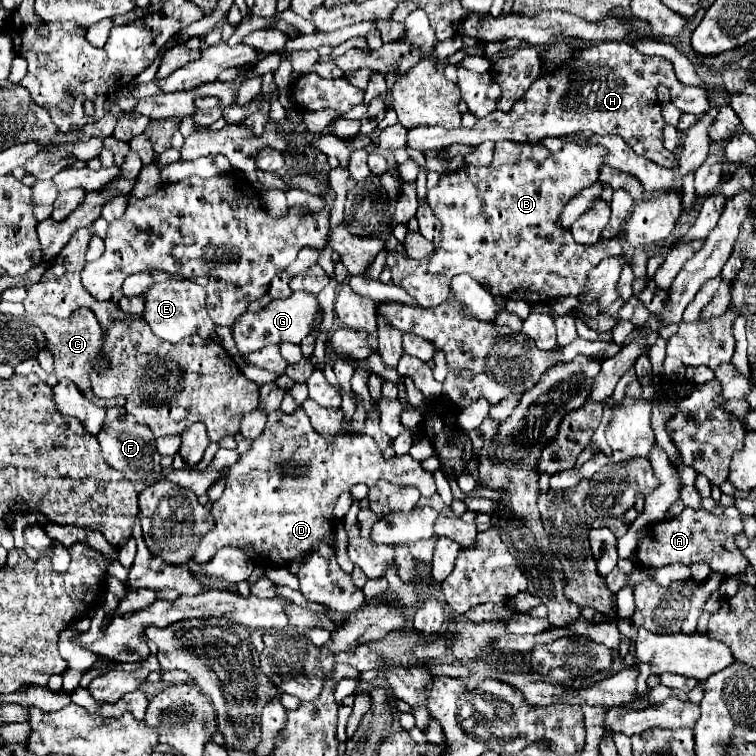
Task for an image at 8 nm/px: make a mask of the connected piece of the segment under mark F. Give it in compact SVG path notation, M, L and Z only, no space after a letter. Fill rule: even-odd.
M112 406L106 410L106 422L100 430L100 434L96 436L100 446L102 446L102 454L104 460L120 470L122 474L126 474L126 478L130 478L130 482L134 482L136 490L140 492L142 488L150 486L150 482L160 480L158 472L160 472L160 456L156 452L154 440L150 434L146 434L146 428L142 428L140 424L134 422L134 418L124 410L124 406Z

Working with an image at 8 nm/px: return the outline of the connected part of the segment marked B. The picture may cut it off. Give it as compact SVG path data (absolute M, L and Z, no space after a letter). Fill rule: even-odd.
M574 140L574 142L566 142L564 148L558 152L558 154L550 154L544 146L530 146L530 144L516 144L516 142L498 142L496 144L496 150L494 150L494 160L486 166L466 166L462 170L456 170L456 172L450 172L450 174L444 174L438 182L436 188L428 190L428 204L434 212L434 216L440 220L440 248L434 248L434 258L428 262L426 258L422 260L414 260L410 256L402 256L402 254L394 254L390 252L388 258L386 258L386 264L388 268L392 270L392 282L400 288L404 288L410 296L416 298L416 302L424 308L434 308L442 302L446 302L452 294L450 294L450 280L456 276L456 274L470 274L476 282L480 282L482 286L486 286L492 294L502 294L506 298L512 298L512 300L526 300L530 304L534 302L548 302L552 298L560 298L560 296L580 296L586 288L586 282L588 282L588 272L592 268L596 268L604 258L610 258L614 254L624 254L624 246L622 242L618 242L616 238L612 240L600 240L592 246L582 246L582 244L576 244L574 238L570 238L570 232L568 230L562 230L560 228L560 212L562 208L566 206L566 202L570 198L574 198L580 190L584 190L586 186L592 186L594 182L598 182L598 166L604 164L604 158L606 158L608 150L604 146L594 146L594 144L582 144L580 140Z

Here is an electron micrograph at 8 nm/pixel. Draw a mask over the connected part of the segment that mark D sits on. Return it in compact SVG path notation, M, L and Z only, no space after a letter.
M296 408L292 414L284 414L282 410L274 410L268 414L268 422L264 432L252 442L252 448L240 456L240 460L230 468L226 476L226 490L220 500L214 502L212 514L216 518L216 528L208 532L196 552L194 552L194 562L208 562L218 548L224 546L234 546L242 548L246 554L256 564L278 568L286 566L298 558L306 558L303 565L303 575L297 575L300 581L300 592L306 600L310 602L320 602L328 606L330 610L350 614L364 606L364 594L362 590L354 584L352 576L346 574L334 554L332 542L322 542L322 538L330 540L330 534L334 530L334 504L336 498L344 492L350 490L354 484L364 482L366 486L374 486L378 480L388 480L394 484L404 484L404 486L416 486L424 498L430 498L436 494L436 484L432 478L432 472L422 470L420 462L412 460L408 454L404 458L392 458L384 460L380 448L370 436L336 436L334 442L326 440L316 432L310 424L310 418L306 418L306 412L302 408Z

